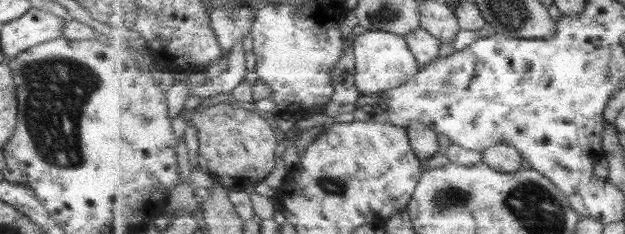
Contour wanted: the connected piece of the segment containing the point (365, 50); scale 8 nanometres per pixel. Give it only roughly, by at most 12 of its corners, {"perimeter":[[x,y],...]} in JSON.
{"perimeter":[[355,36],[362,95],[404,86],[422,69],[404,36]]}

